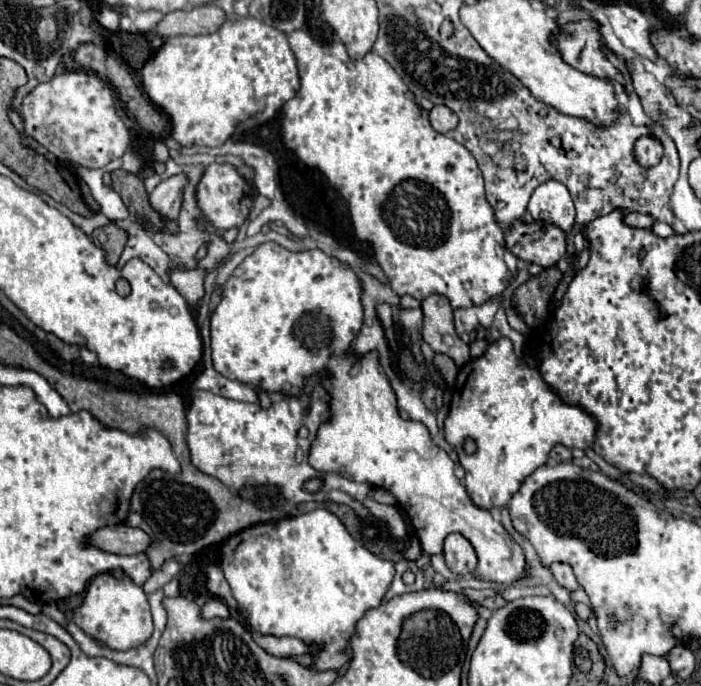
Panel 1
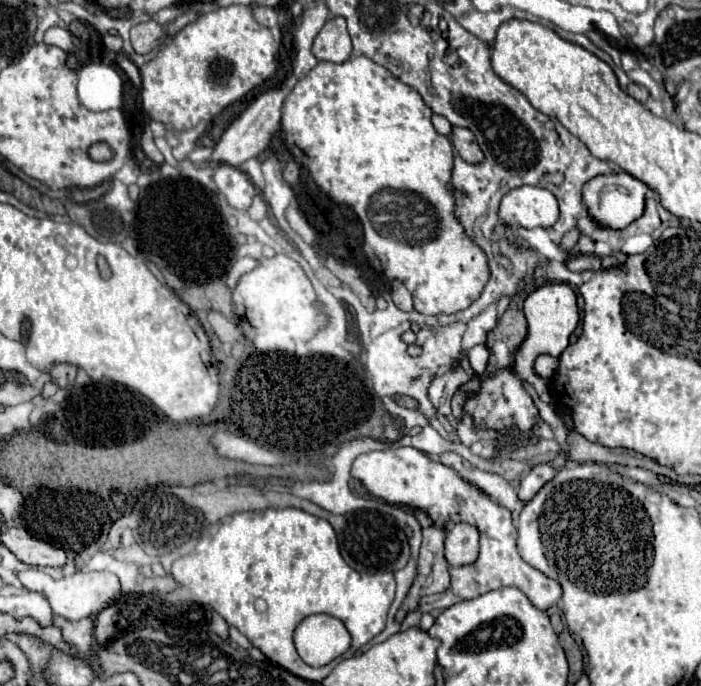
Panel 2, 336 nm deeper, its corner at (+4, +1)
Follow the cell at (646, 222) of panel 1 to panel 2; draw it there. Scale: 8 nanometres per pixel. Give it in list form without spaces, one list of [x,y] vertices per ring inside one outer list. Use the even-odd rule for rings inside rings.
[[[570,230],[570,232],[566,232],[564,238],[560,240],[558,248],[560,248],[562,252],[570,252],[570,250],[574,250],[574,248],[576,248],[576,240],[578,240],[578,236],[580,236],[578,230]]]

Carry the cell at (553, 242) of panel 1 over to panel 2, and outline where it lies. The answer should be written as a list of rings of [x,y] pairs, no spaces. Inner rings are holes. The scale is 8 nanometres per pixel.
[[[574,256],[570,262],[566,262],[566,266],[572,270],[572,272],[584,272],[584,270],[604,270],[608,264],[606,260],[598,260],[594,256]]]

